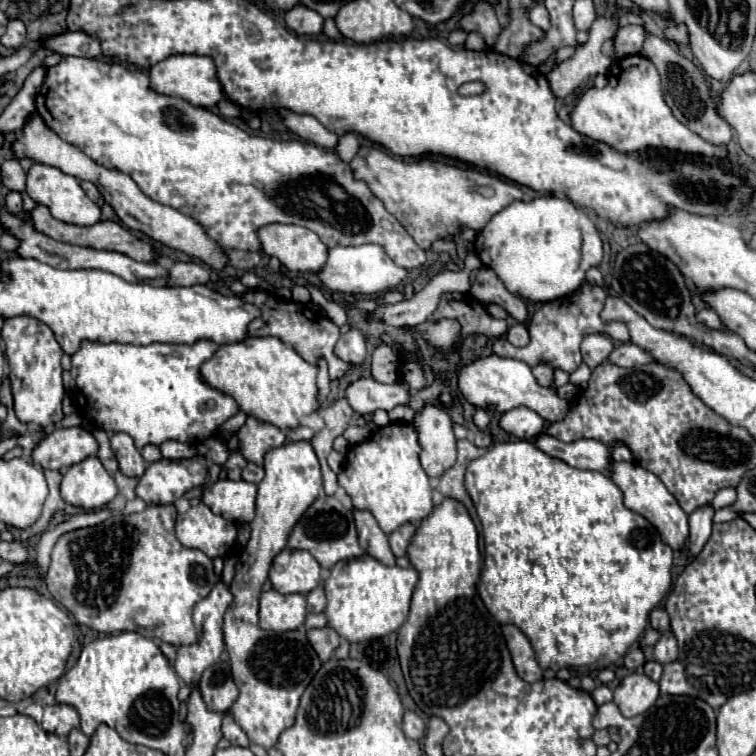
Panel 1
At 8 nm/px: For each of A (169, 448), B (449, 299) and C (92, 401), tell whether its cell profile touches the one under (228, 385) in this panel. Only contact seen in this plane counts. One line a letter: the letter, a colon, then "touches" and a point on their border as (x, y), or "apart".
A: apart
B: apart
C: touches (216, 387)

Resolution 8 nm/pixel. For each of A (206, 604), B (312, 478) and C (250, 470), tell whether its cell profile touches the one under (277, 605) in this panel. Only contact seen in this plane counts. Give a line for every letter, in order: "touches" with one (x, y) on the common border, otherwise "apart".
A: apart
B: touches (270, 630)
C: apart

